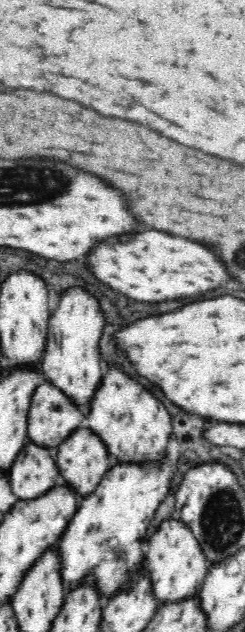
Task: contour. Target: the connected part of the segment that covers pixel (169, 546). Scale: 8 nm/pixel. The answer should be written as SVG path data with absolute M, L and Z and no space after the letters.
M176 517L167 520L147 543L150 548L146 555L144 572L150 580L150 590L157 602L156 606L182 604L198 598L200 587L212 565L199 548L187 525L178 521Z

